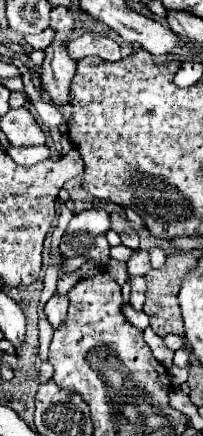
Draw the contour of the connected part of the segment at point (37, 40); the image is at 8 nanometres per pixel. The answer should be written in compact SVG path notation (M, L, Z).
M46 28L46 30L40 32L40 34L24 36L24 40L26 40L26 44L30 44L34 50L38 50L38 48L46 48L46 46L52 42L52 34L54 34L54 30Z

